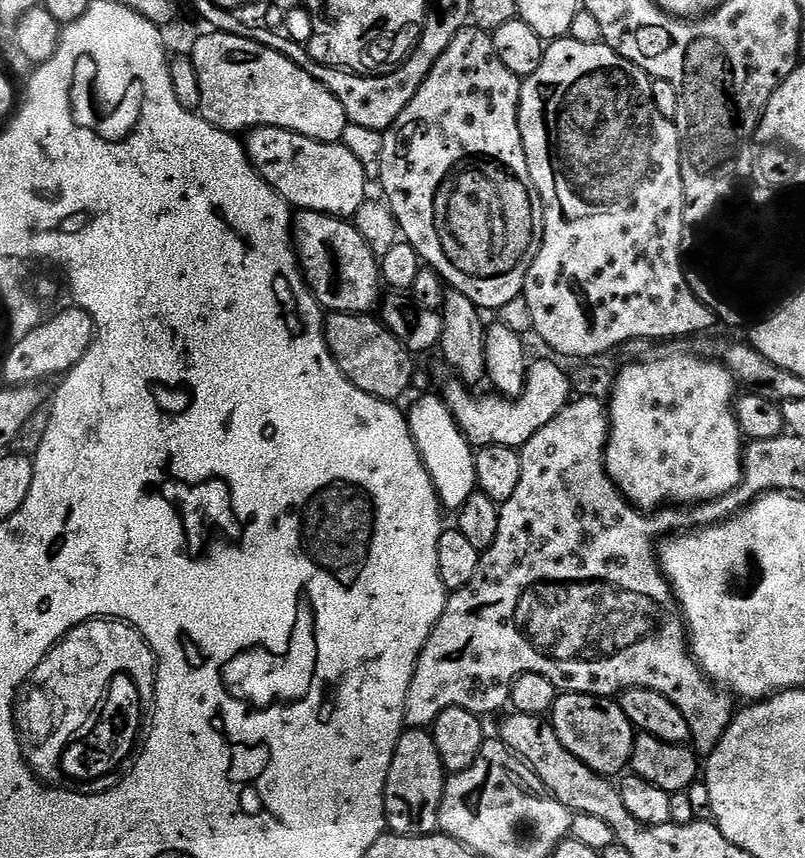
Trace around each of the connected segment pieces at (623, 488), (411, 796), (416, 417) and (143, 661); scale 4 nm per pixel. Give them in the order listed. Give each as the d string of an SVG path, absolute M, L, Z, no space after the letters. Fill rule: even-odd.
M680 352L677 356L660 356L657 360L644 358L639 362L628 362L624 369L620 368L616 373L616 385L612 395L607 401L608 409L608 444L604 447L604 465L608 476L615 484L616 489L627 498L633 508L648 514L653 510L663 509L665 506L676 506L672 504L688 504L687 506L699 506L710 500L718 500L727 497L739 486L741 478L744 477L744 449L746 447L745 437L740 431L736 421L735 403L738 399L738 385L730 370L715 358L703 360L700 356L691 356L688 352Z
M408 728L400 733L384 787L384 818L389 833L397 836L431 836L440 823L440 803L446 773L438 758L431 731Z
M424 394L412 404L412 409L407 409L410 434L416 443L416 449L420 451L422 462L430 474L430 478L436 487L436 497L445 509L459 510L470 498L476 487L476 452L473 445L462 434L454 414L449 410L448 403L443 395Z
M101 618L98 620L86 620L84 624L71 628L63 638L48 651L48 657L32 671L32 677L28 683L20 689L20 695L16 698L16 735L20 738L20 749L24 751L24 761L28 763L37 780L45 785L61 789L66 792L77 792L79 796L96 796L99 791L109 792L112 788L119 788L123 780L127 780L130 766L136 766L136 756L127 755L124 752L96 752L99 748L116 748L123 740L128 740L132 732L140 728L140 723L147 721L150 716L149 709L156 703L156 654L152 647L144 640L144 635L124 623L123 620Z

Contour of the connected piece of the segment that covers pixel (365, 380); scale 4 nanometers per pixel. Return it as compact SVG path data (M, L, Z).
M333 312L325 319L324 337L342 374L346 374L346 378L350 378L358 390L389 402L399 401L399 396L410 392L413 387L413 353L402 346L394 334L390 334L383 320L372 314Z

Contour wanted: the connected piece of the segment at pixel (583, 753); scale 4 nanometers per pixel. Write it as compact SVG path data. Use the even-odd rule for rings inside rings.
M565 692L556 697L550 713L550 723L562 746L566 746L566 750L570 750L574 758L590 766L590 770L594 770L598 775L616 778L631 765L638 733L632 727L630 718L622 714L615 699Z

